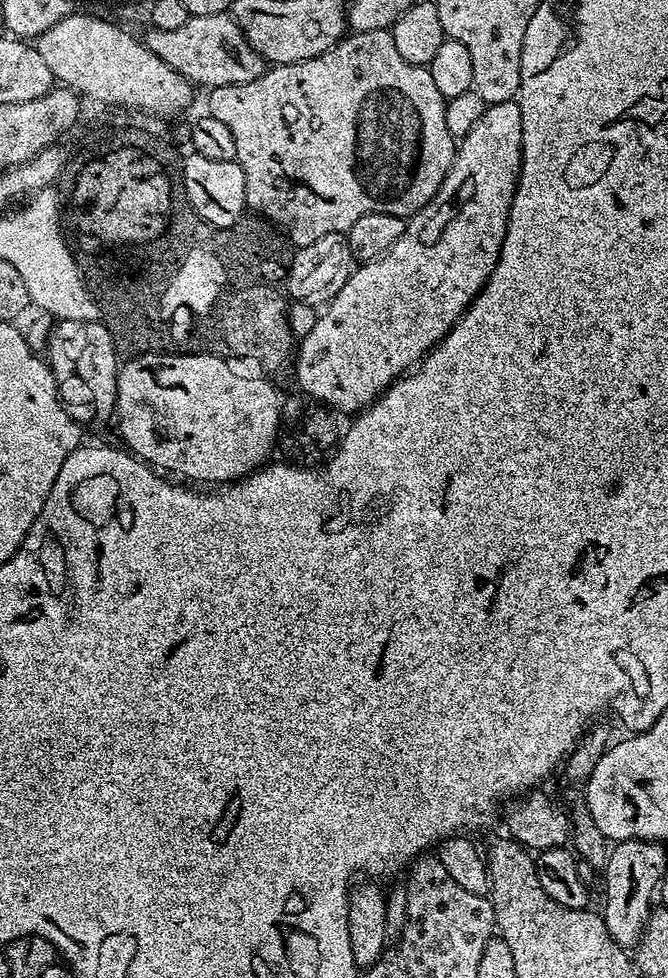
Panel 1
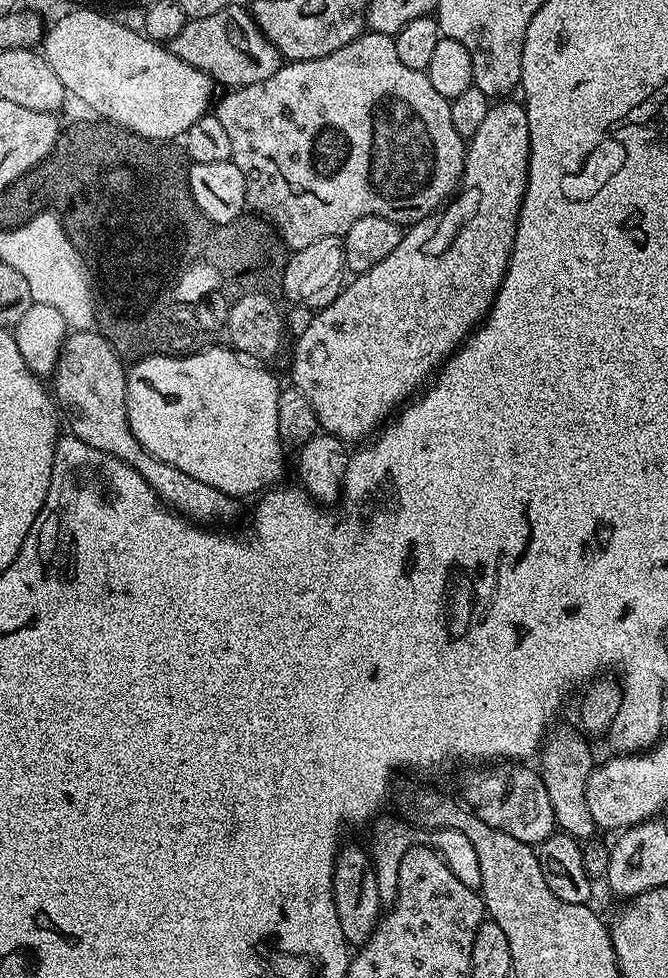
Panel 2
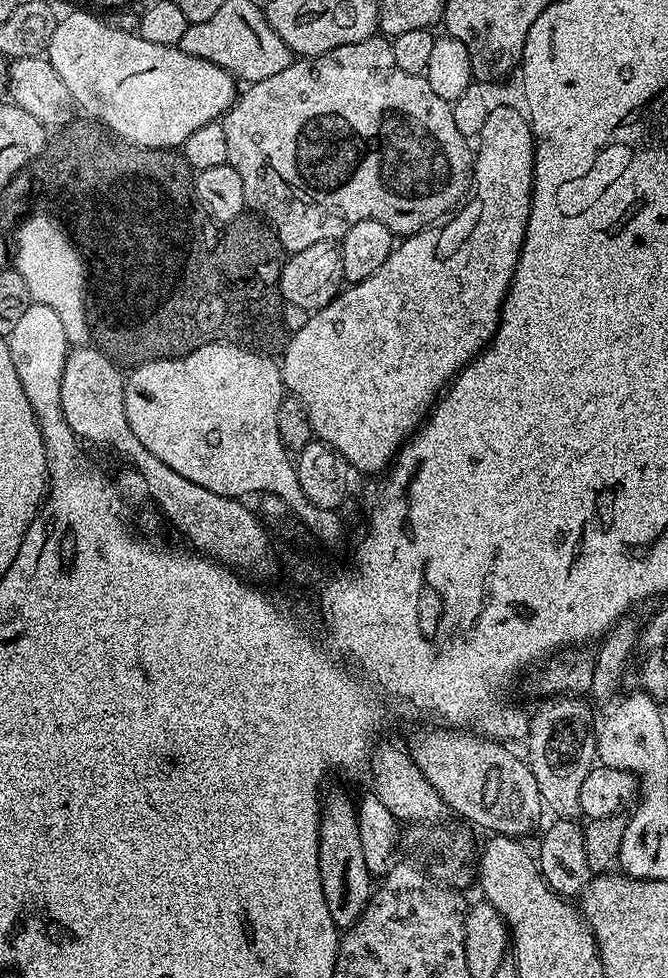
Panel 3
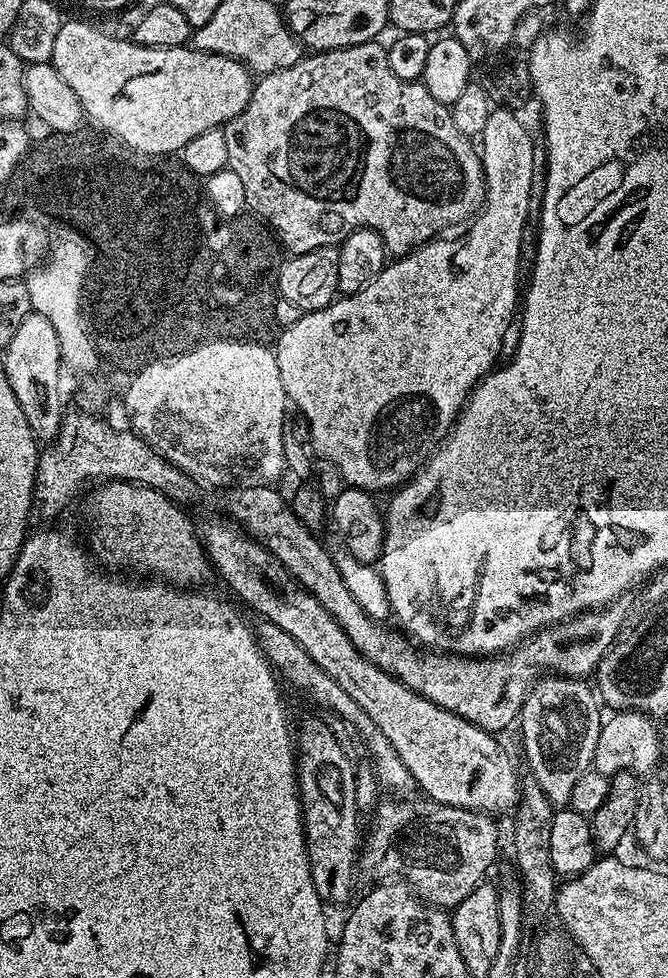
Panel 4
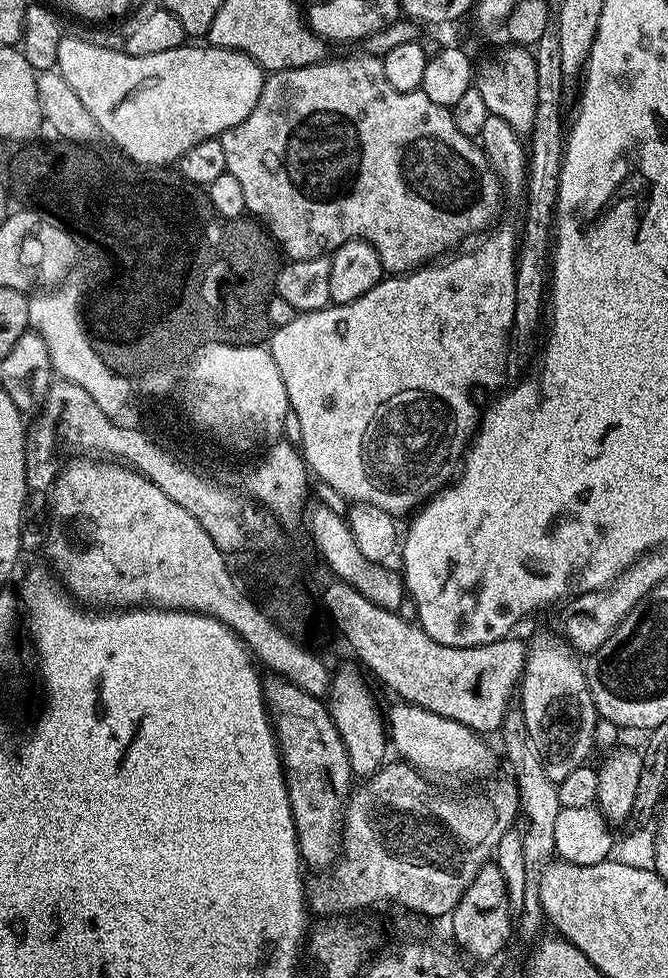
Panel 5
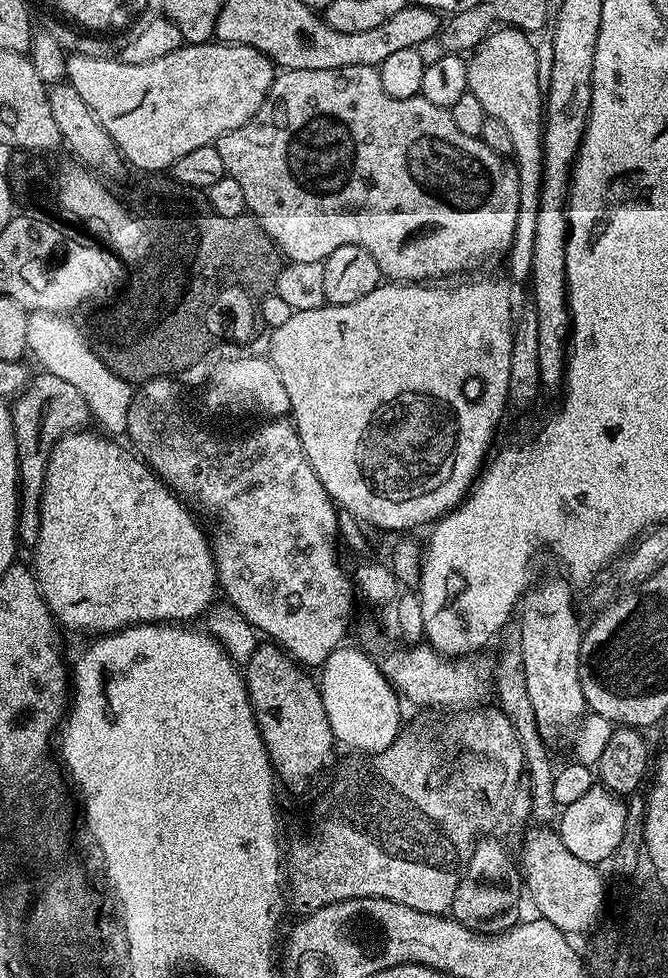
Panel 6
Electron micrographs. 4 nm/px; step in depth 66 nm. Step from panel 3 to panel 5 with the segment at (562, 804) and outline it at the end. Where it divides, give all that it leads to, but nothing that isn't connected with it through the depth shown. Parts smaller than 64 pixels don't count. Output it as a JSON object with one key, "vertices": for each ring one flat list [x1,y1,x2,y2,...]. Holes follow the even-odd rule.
{"vertices":[[540,636,527,645,528,657,518,685,518,711,524,715,528,737,546,770,546,778,559,786,573,770,589,763,598,717,581,661,556,636]]}

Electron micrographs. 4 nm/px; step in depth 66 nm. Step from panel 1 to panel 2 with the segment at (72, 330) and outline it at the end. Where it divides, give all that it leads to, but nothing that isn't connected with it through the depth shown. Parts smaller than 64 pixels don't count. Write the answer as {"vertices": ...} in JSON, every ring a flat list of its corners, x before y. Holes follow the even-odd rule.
{"vertices":[[73,331,65,336,54,369,54,400,66,424,68,419,68,424,72,427,69,428,71,435,86,442,86,446,94,446,94,450,102,450,137,470,160,500,167,507,180,512,185,519,208,524,211,519,228,520,234,517,238,512,237,499,222,494,216,487,191,478,190,474,185,474,160,459,155,459,144,449,142,442,134,438,126,414,126,383,116,376,122,369,115,350,99,334]]}

